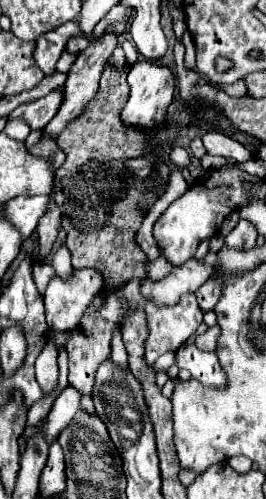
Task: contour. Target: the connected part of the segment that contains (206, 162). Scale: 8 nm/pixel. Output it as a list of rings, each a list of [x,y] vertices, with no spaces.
[[[206,153],[200,160],[202,168],[209,172],[219,169],[227,163],[227,159],[224,157],[213,156]]]

